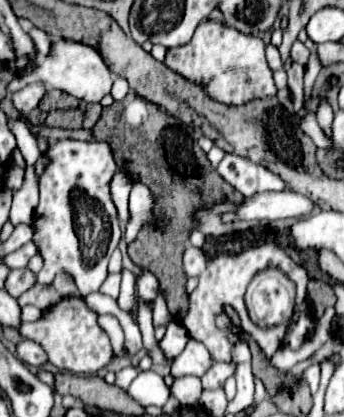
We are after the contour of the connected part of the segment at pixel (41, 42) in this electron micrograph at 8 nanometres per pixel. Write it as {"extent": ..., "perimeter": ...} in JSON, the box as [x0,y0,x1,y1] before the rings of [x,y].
{"extent":[29,27,51,55],"perimeter":[[[33,27],[33,29],[29,29],[29,37],[35,41],[35,47],[37,47],[37,53],[39,53],[39,55],[47,55],[47,53],[49,53],[51,37],[49,37],[45,31]]]}

